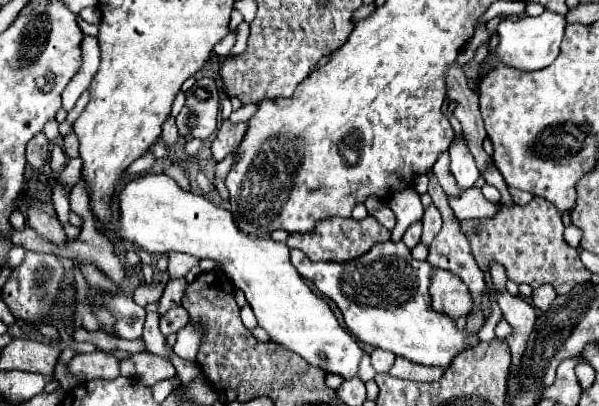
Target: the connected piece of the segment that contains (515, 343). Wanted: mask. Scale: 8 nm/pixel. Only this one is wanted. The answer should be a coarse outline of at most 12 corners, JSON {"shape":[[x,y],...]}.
{"shape":[[500,292],[498,306],[512,326],[506,338],[518,368],[536,322],[536,308]]}

